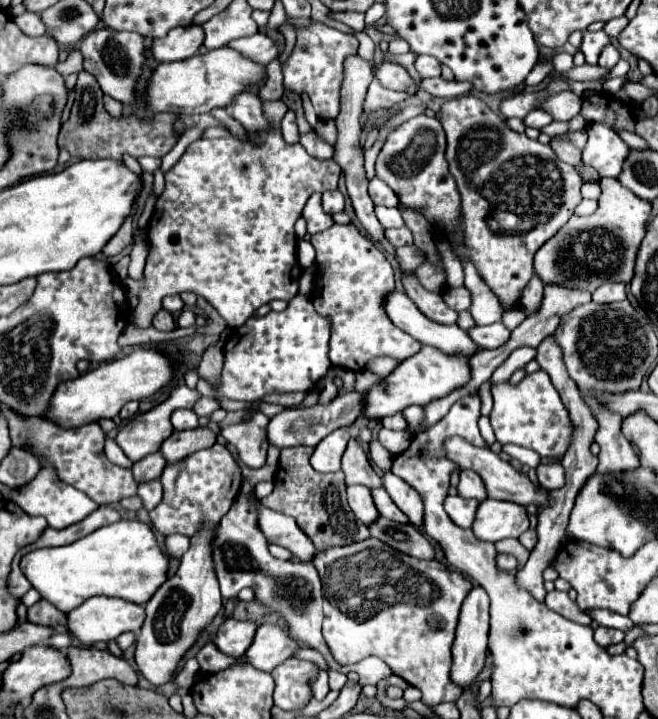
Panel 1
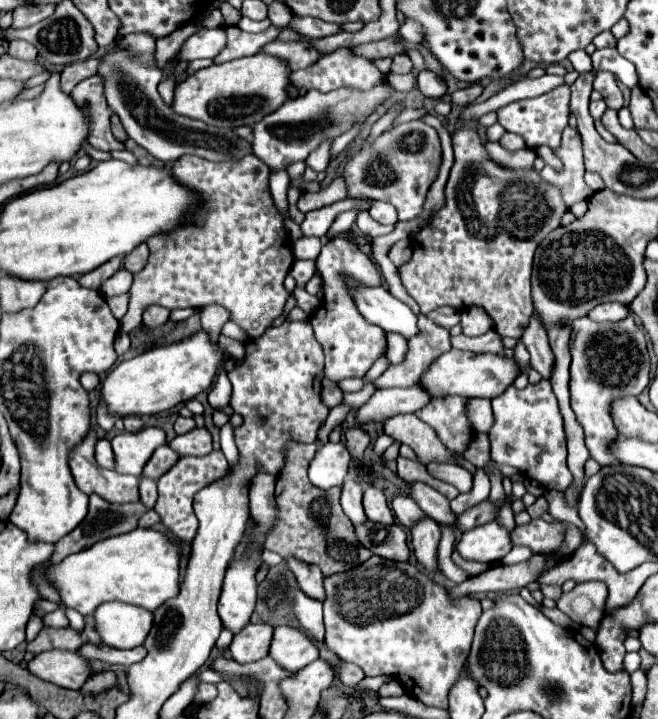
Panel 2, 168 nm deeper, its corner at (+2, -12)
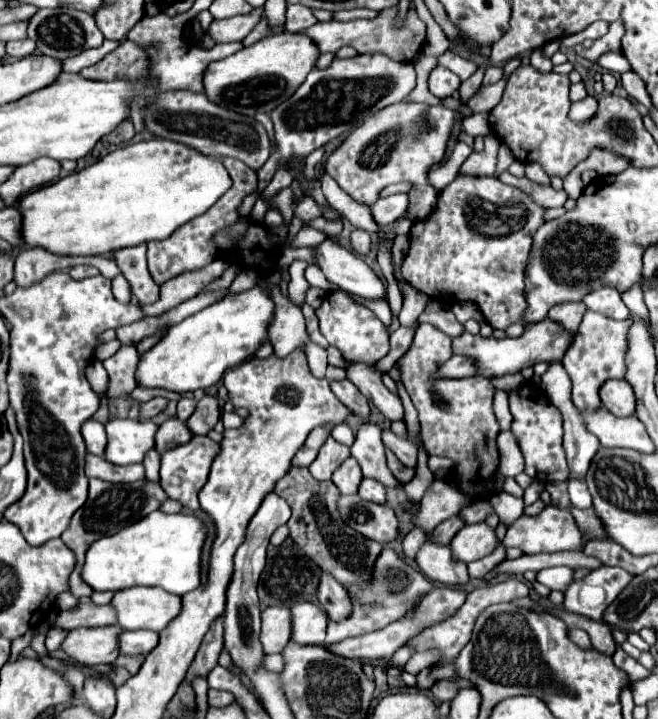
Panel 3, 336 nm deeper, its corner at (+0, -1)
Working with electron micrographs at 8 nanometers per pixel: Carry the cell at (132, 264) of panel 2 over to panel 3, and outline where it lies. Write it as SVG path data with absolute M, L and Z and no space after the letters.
M135 245L125 247L113 253L113 259L117 261L117 267L121 269L121 275L129 281L133 295L141 305L155 303L159 299L159 285L151 279L147 271L147 245Z

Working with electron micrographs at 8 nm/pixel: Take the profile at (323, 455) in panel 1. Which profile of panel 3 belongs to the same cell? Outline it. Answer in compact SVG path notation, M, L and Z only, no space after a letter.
M327 437L317 459L309 465L309 471L319 481L329 481L333 471L349 457L349 447L337 443L333 437Z

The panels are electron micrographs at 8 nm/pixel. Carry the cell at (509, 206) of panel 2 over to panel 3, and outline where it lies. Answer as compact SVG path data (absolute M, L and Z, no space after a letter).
M459 175L439 193L439 203L435 211L429 217L413 223L409 233L411 245L401 267L403 279L429 297L453 297L459 301L473 301L479 305L485 321L493 329L507 329L511 323L521 321L527 307L523 297L525 265L533 233L543 225L543 213L545 209L539 207L531 197L515 187L501 183L499 177Z

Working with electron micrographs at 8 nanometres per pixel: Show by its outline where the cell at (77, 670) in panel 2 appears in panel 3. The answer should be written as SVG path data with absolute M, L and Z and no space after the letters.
M117 625L101 627L101 629L73 629L63 641L61 649L75 661L83 665L99 665L99 663L115 663L119 657L117 649L117 633L123 629Z

